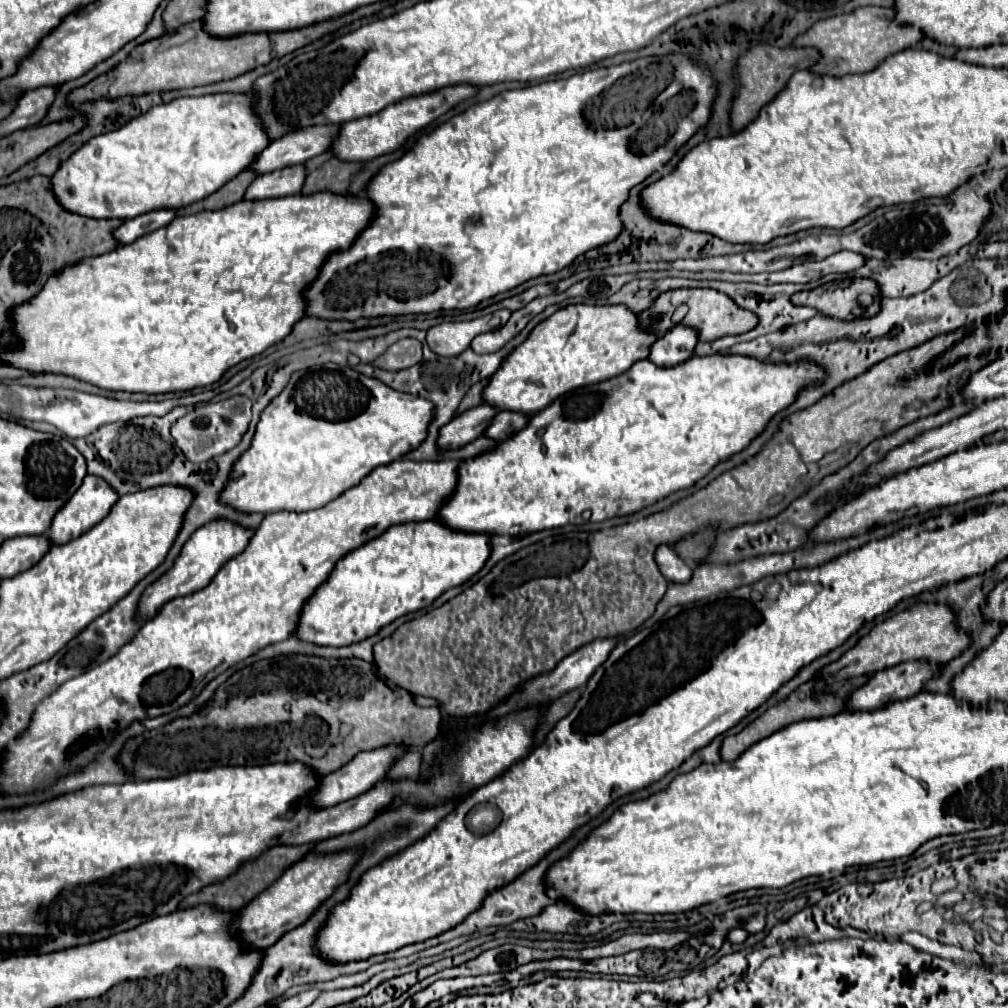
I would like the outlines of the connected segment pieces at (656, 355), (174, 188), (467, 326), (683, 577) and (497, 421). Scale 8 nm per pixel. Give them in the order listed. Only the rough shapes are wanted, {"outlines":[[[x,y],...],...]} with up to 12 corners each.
{"outlines":[[[676,324],[648,358],[664,368],[694,354],[698,330]],[[250,94],[178,98],[50,178],[64,210],[184,208],[264,146]],[[508,310],[468,322],[444,322],[428,330],[434,354],[452,358],[474,336],[504,326]],[[660,546],[656,562],[666,580],[688,582],[692,568],[670,546]],[[504,410],[484,434],[502,442],[528,424],[530,416]]]}

